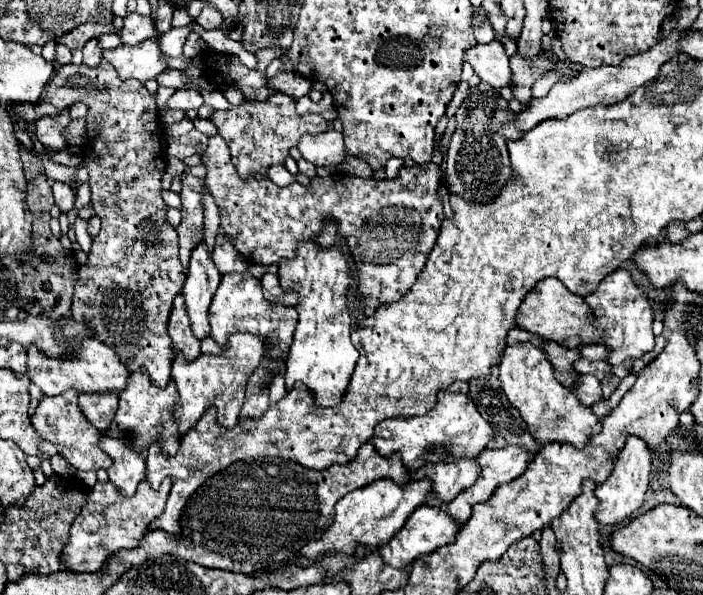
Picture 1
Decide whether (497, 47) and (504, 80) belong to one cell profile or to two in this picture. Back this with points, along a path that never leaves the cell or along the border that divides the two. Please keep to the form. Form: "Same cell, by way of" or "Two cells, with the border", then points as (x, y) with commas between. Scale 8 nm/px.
Same cell, by way of (502, 64)

